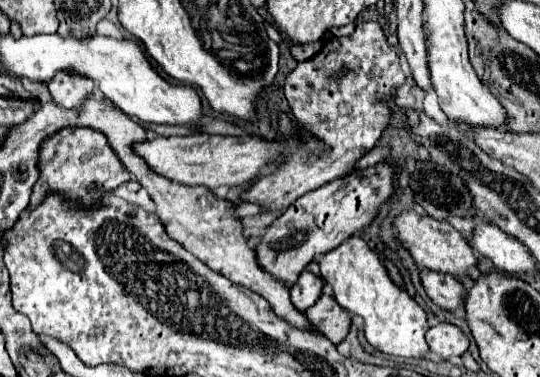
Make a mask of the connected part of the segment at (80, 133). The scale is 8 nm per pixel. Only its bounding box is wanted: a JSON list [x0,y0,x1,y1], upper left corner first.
[28,126,132,210]

